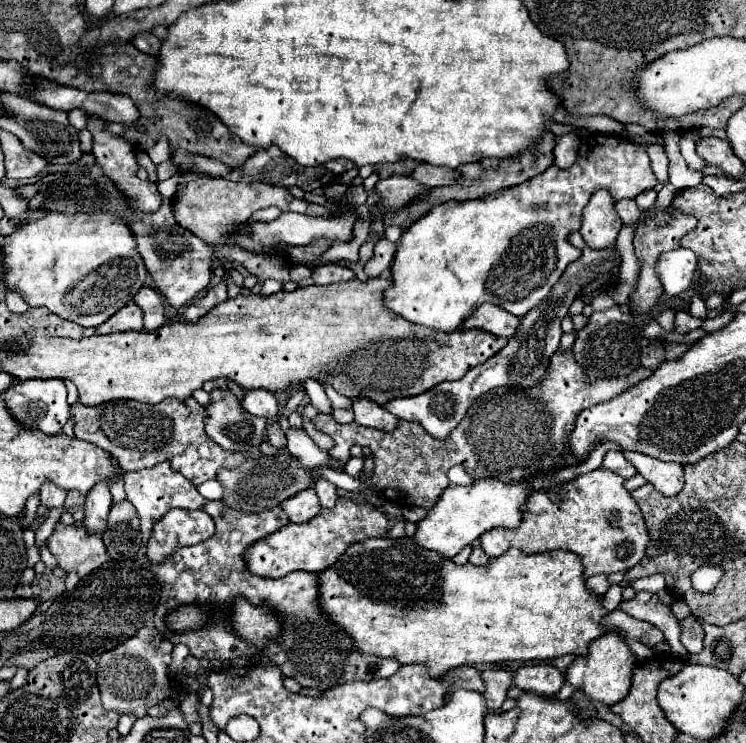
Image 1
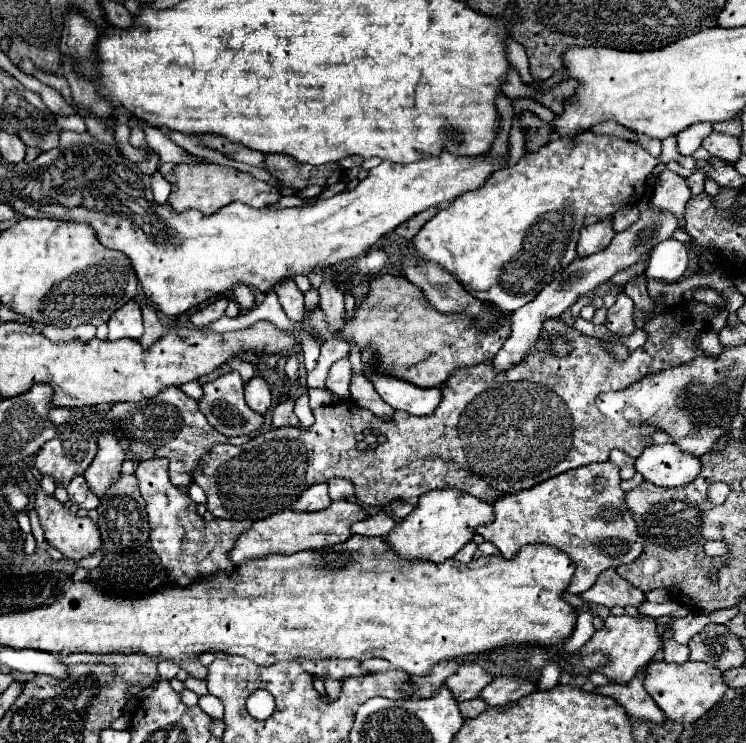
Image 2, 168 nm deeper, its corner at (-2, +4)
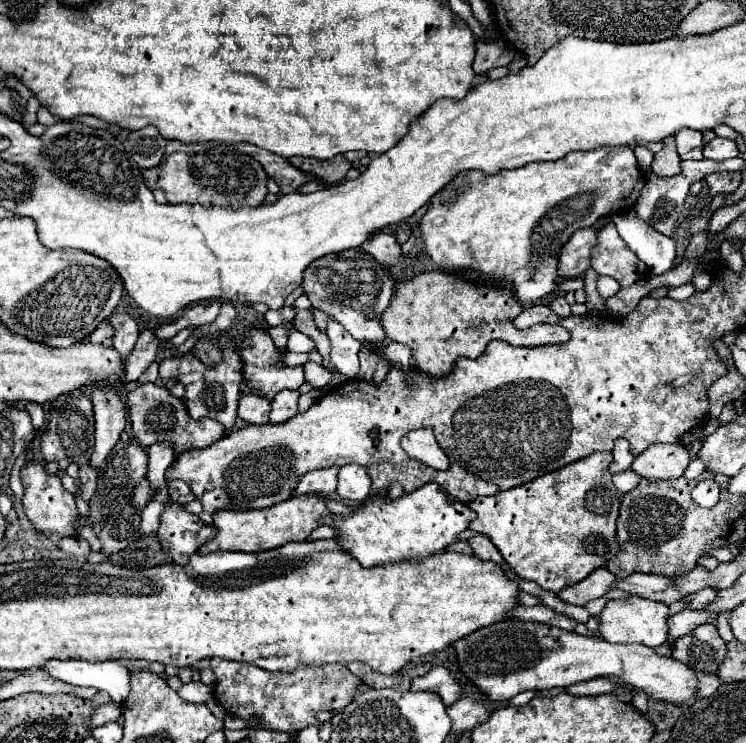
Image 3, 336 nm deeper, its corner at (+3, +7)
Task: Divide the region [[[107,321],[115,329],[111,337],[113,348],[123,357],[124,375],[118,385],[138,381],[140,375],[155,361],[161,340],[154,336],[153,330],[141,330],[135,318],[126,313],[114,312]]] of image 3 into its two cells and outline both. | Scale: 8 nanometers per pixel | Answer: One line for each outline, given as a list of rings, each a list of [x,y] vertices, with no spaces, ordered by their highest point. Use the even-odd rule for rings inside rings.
[[[114,312],[109,319],[107,319],[115,329],[112,341],[113,348],[121,357],[127,358],[130,352],[134,350],[136,341],[141,333],[141,327],[135,318],[126,313]]]
[[[141,330],[134,350],[127,358],[123,358],[124,375],[119,379],[118,385],[138,381],[140,375],[155,361],[161,343],[161,340],[154,336],[153,330]]]

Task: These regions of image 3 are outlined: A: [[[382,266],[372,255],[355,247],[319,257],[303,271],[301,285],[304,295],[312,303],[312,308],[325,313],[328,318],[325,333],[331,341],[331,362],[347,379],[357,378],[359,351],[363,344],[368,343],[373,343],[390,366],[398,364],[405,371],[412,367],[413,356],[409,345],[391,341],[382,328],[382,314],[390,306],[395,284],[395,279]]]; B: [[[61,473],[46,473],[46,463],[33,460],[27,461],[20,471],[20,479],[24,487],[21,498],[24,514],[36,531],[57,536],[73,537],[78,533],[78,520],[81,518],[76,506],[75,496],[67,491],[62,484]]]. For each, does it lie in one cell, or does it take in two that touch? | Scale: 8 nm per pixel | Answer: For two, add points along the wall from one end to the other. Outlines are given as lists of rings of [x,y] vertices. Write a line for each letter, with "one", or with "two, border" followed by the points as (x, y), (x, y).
A: two, border (328, 318), (330, 317), (339, 322), (355, 338), (363, 343)
B: one

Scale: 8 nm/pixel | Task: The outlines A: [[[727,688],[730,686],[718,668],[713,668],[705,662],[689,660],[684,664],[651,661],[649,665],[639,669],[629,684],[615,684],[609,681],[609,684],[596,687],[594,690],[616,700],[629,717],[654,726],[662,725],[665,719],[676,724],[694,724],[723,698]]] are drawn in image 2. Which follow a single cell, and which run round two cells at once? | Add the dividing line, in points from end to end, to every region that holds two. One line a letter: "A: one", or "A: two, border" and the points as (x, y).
A: two, border (646, 667), (642, 681), (644, 689), (666, 718)

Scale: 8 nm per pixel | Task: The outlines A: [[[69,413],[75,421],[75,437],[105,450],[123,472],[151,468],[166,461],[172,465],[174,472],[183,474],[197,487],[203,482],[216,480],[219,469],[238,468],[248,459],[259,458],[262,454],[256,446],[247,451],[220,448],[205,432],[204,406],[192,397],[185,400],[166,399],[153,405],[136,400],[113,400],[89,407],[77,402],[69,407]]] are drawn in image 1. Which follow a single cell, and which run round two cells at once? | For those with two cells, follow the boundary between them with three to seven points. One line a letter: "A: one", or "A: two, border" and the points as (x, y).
A: one

